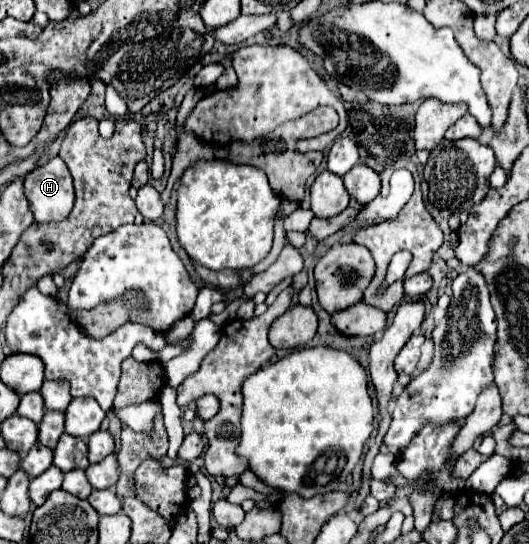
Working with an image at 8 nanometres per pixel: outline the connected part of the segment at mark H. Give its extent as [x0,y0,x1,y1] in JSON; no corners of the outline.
[25,157,73,221]

